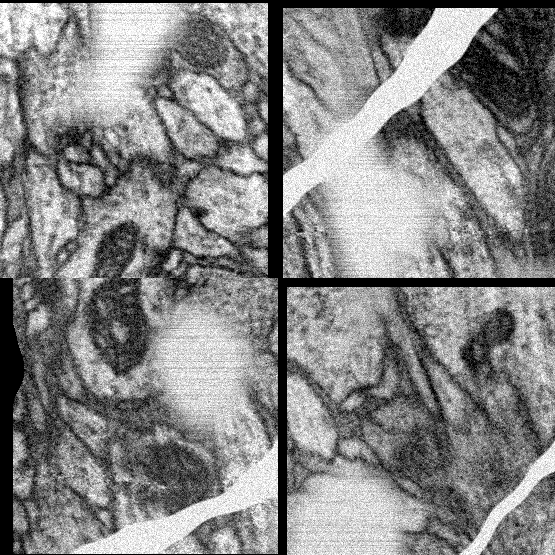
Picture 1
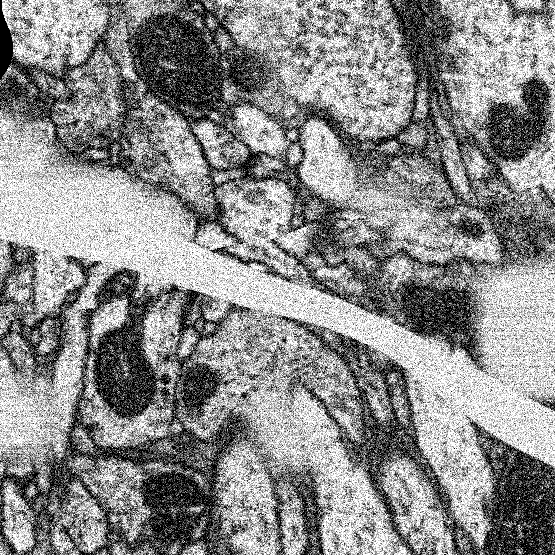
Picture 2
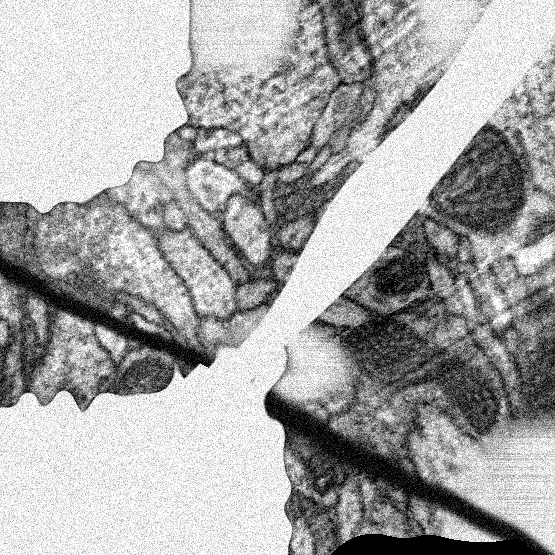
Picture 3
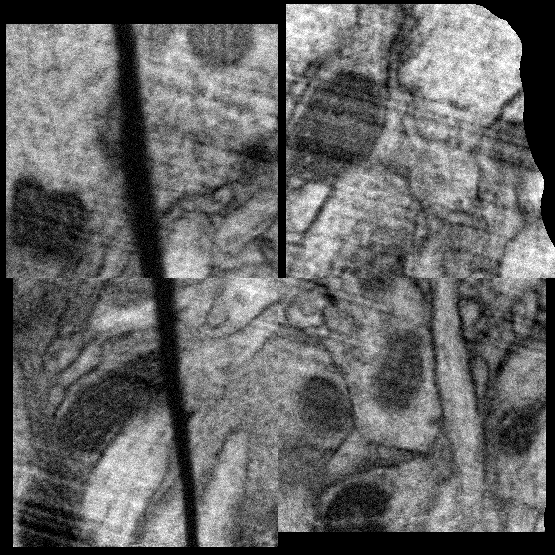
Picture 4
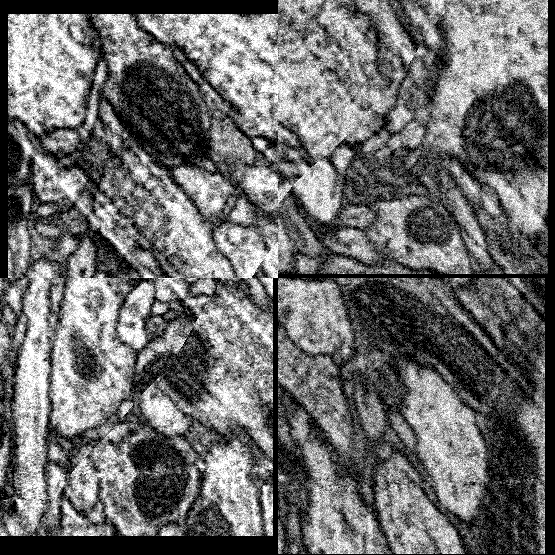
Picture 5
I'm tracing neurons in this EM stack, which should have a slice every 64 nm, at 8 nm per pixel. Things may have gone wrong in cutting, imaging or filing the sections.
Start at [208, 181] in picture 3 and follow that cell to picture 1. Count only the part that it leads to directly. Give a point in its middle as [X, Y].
[224, 115]

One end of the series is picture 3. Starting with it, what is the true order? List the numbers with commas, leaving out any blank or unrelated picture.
3, 5, 4, 2, 1

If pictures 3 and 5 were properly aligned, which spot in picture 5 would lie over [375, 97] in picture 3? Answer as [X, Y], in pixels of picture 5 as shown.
[451, 86]

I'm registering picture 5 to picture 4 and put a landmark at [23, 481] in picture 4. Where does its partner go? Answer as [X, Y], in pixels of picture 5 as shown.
[531, 411]

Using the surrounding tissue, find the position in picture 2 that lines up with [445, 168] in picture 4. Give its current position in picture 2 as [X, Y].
[83, 114]

